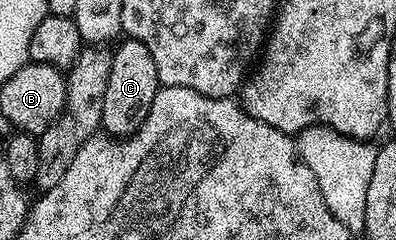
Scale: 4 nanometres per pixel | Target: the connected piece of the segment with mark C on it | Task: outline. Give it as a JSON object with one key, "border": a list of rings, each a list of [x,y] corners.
{"border":[[[125,38],[116,47],[112,49],[111,75],[107,78],[107,94],[103,94],[101,128],[110,137],[128,138],[135,135],[143,126],[151,110],[151,102],[155,102],[157,89],[162,85],[159,82],[159,70],[155,70],[155,58],[151,58],[151,50],[147,50],[143,42]]]}

